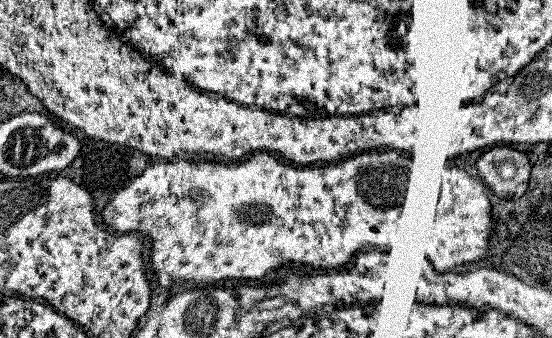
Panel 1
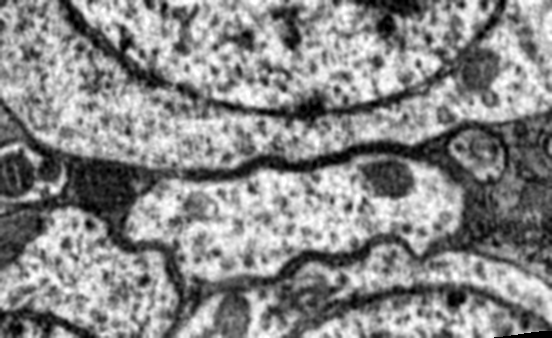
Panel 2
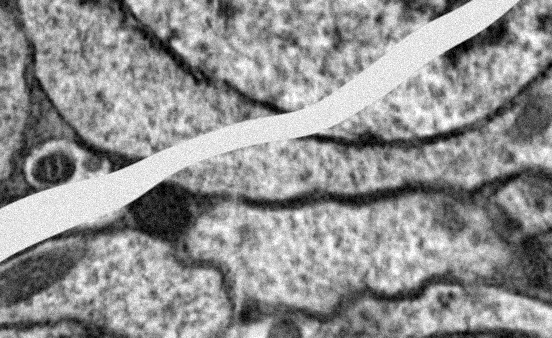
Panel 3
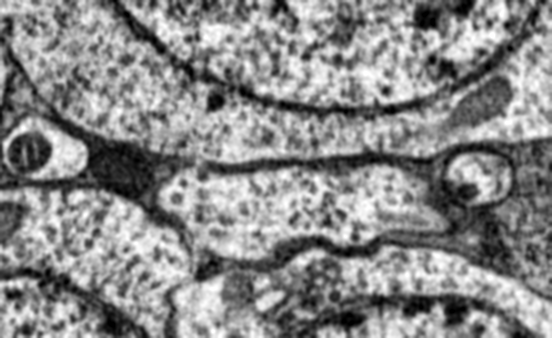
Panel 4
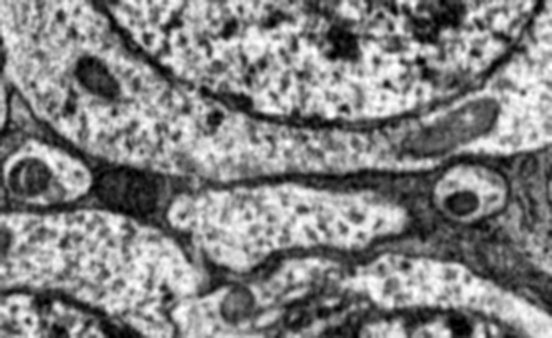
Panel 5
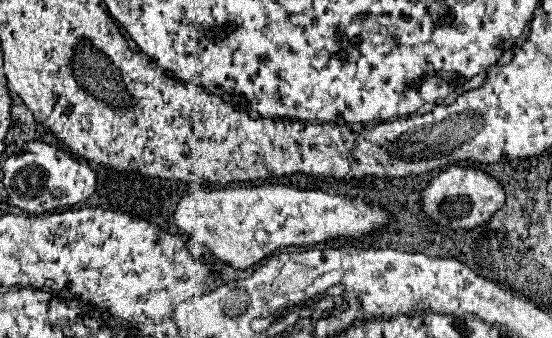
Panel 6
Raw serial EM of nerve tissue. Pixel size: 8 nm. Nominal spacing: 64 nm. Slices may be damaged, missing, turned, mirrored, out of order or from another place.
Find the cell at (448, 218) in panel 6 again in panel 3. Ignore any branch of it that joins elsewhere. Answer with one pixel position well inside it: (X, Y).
(532, 205)

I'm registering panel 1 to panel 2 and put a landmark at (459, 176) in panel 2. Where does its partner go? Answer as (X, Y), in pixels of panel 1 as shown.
(478, 193)

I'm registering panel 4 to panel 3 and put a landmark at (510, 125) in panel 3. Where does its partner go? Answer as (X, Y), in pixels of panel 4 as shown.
(474, 96)

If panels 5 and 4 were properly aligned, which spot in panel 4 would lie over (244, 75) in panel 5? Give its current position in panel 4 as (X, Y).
(247, 60)

